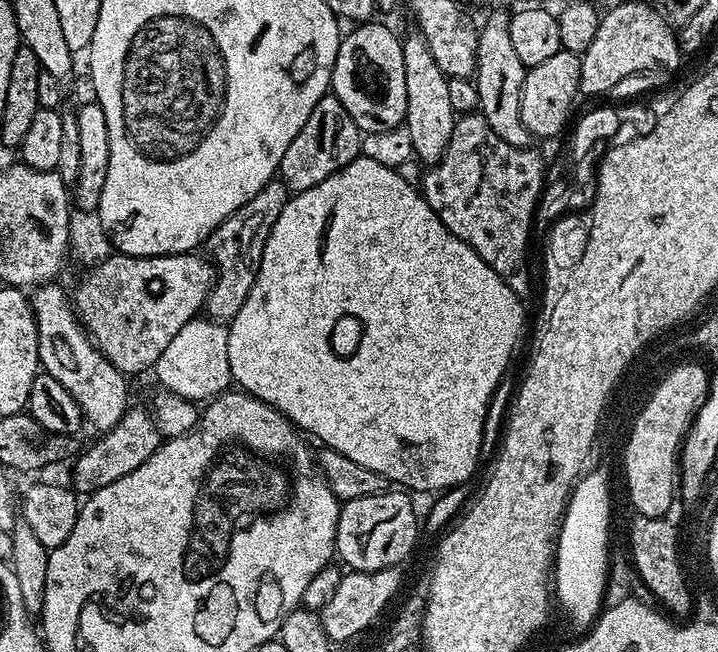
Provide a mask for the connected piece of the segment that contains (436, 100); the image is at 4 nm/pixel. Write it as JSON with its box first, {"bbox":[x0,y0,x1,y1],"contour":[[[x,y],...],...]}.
{"bbox":[402,36,456,164],"contour":[[[406,36],[402,46],[407,100],[404,127],[410,136],[413,155],[426,162],[425,164],[433,164],[445,153],[456,121],[456,113],[450,105],[450,80],[434,61],[433,54],[422,36]]]}

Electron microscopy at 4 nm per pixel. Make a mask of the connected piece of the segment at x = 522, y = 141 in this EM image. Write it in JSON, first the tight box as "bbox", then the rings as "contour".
{"bbox":[474,10,533,148],"contour":[[[492,10],[487,13],[488,21],[478,28],[476,38],[476,71],[474,83],[478,90],[480,106],[479,115],[486,118],[490,130],[502,138],[502,142],[510,142],[510,146],[527,148],[533,143],[532,133],[522,126],[522,82],[526,71],[522,58],[514,51],[510,42],[509,13],[504,10]]]}

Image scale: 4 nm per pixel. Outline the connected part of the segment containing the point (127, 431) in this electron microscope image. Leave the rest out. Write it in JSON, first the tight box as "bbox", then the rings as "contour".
{"bbox":[71,407,162,494],"contour":[[[129,407],[124,417],[109,432],[96,438],[85,452],[83,449],[75,457],[71,465],[73,466],[71,487],[77,493],[91,494],[102,486],[110,486],[110,482],[118,482],[118,478],[126,478],[130,470],[138,470],[138,466],[142,466],[142,462],[146,462],[150,454],[160,449],[161,443],[162,437],[156,428],[156,418],[151,411],[147,407]]]}

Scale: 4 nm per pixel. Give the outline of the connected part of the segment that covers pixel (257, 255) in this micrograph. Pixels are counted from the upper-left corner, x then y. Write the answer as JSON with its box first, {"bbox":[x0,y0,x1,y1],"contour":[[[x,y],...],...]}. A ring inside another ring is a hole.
{"bbox":[206,178,290,322],"contour":[[[273,178],[269,184],[262,186],[262,190],[258,190],[258,194],[254,194],[254,198],[250,198],[250,202],[227,216],[208,235],[207,255],[215,267],[216,275],[206,303],[206,312],[211,319],[230,322],[236,317],[238,310],[242,310],[242,302],[246,302],[250,286],[254,286],[254,278],[260,269],[264,243],[270,238],[270,230],[274,222],[278,222],[278,214],[282,214],[289,199],[290,193],[284,181]]]}

